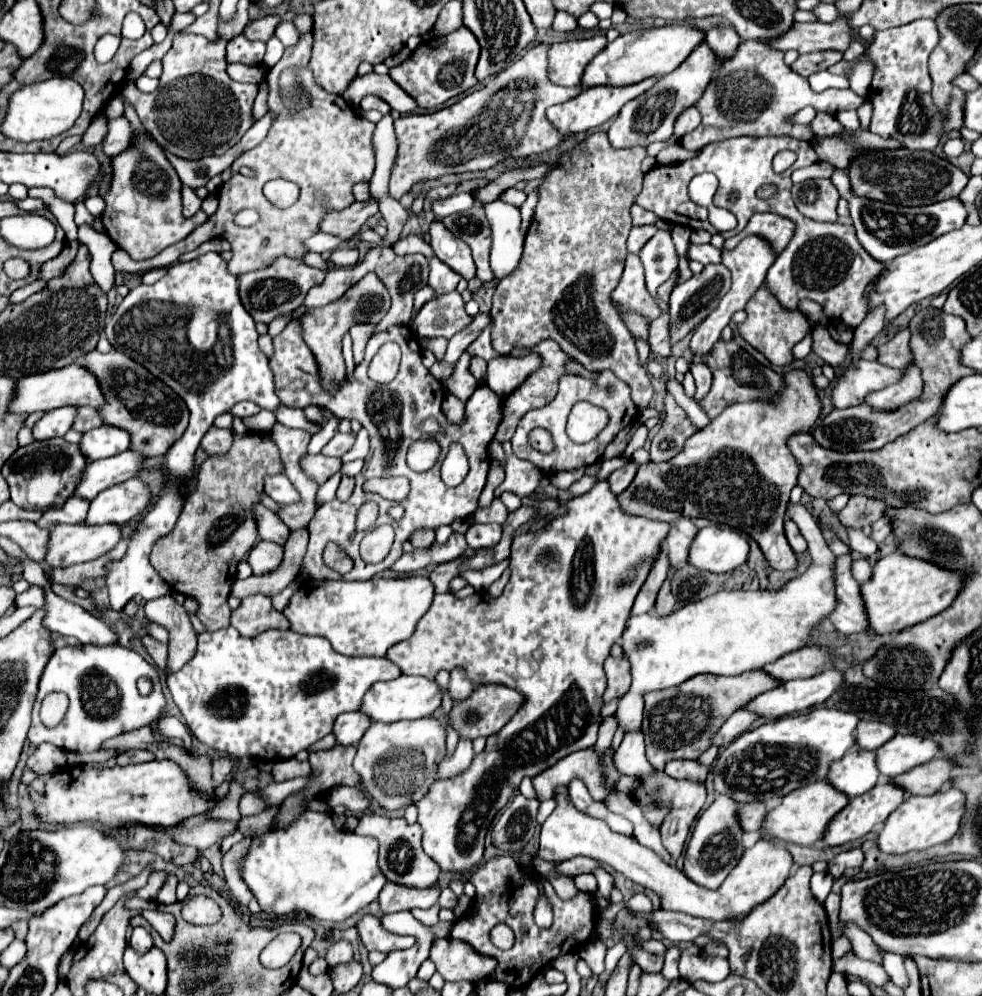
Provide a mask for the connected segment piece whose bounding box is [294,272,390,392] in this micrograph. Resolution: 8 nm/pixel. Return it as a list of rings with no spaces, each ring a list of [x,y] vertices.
[[[366,274],[360,282],[356,282],[352,288],[348,288],[348,292],[340,298],[334,300],[322,308],[304,308],[300,306],[298,310],[294,310],[294,318],[302,322],[304,328],[304,340],[310,346],[310,350],[316,356],[316,362],[320,366],[320,378],[322,378],[322,386],[330,392],[334,392],[338,388],[338,384],[346,378],[346,368],[344,368],[344,358],[342,358],[342,336],[348,332],[348,328],[356,322],[372,322],[378,324],[384,314],[390,308],[390,294],[386,290],[386,286],[378,280],[376,274]]]

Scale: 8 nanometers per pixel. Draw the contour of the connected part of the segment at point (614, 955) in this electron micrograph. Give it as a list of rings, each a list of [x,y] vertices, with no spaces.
[[[618,940],[606,954],[606,972],[612,972],[616,962],[620,960],[620,956],[626,952],[626,942],[624,940]]]

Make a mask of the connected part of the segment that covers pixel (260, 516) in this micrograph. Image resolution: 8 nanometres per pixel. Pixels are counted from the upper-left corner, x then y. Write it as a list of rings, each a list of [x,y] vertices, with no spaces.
[[[262,504],[254,508],[256,512],[256,520],[258,520],[258,534],[262,540],[270,540],[278,546],[284,546],[288,536],[290,536],[290,528],[278,518],[278,514],[270,512],[268,508],[264,508]]]

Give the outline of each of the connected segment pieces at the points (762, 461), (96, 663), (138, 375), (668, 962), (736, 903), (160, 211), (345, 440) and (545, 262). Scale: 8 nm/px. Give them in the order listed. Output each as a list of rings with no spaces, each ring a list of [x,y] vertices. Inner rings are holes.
[[[792,370],[792,374],[784,374],[784,388],[782,388],[782,394],[778,394],[778,398],[770,398],[770,402],[740,402],[740,404],[728,406],[718,418],[712,420],[710,426],[698,430],[692,438],[688,438],[684,450],[682,450],[678,456],[674,456],[674,458],[668,460],[668,462],[652,462],[652,460],[650,460],[650,462],[646,462],[646,464],[642,464],[642,466],[638,468],[638,474],[636,474],[634,482],[618,496],[620,506],[622,506],[622,510],[628,512],[628,514],[644,516],[644,518],[650,518],[650,520],[674,522],[674,520],[678,520],[678,518],[682,518],[682,516],[688,516],[688,518],[698,516],[698,518],[714,520],[714,522],[718,522],[718,524],[726,524],[726,526],[730,526],[730,528],[734,528],[734,530],[738,530],[738,532],[742,532],[742,534],[752,536],[752,538],[760,544],[760,548],[762,548],[762,552],[764,552],[764,556],[766,556],[766,560],[768,560],[768,564],[770,564],[772,568],[776,568],[776,570],[796,568],[796,556],[794,556],[792,548],[788,546],[786,536],[784,536],[784,528],[782,528],[782,518],[784,518],[784,514],[786,514],[790,490],[798,484],[798,482],[796,482],[796,480],[798,480],[798,462],[794,462],[794,458],[792,458],[792,454],[790,454],[790,448],[786,446],[786,438],[790,438],[790,434],[798,434],[798,432],[802,432],[802,430],[810,432],[810,428],[816,424],[816,420],[820,418],[820,414],[822,414],[822,402],[820,402],[820,398],[818,398],[818,392],[816,392],[816,388],[814,388],[810,376],[808,376],[804,370]]]
[[[120,644],[116,646],[66,646],[52,654],[38,684],[38,696],[32,708],[32,726],[28,740],[36,746],[40,742],[52,742],[64,752],[96,752],[110,738],[124,732],[132,732],[142,726],[156,724],[166,710],[166,698],[162,692],[158,670],[148,664],[140,654]],[[148,676],[154,682],[150,696],[138,696],[136,680]],[[50,692],[64,692],[70,698],[68,712],[56,728],[46,728],[40,718],[40,702]]]
[[[98,350],[86,354],[78,360],[78,364],[90,368],[106,396],[106,404],[98,408],[102,414],[104,424],[120,426],[132,434],[132,450],[138,450],[146,456],[160,456],[170,450],[170,446],[186,432],[186,422],[190,418],[190,412],[186,410],[186,404],[170,386],[166,386],[162,380],[154,378],[144,366],[134,362],[122,352],[108,352],[100,354]]]
[[[670,946],[666,948],[666,956],[664,956],[664,968],[662,968],[662,974],[666,980],[676,980],[678,974],[678,954],[680,954],[680,948],[678,946]]]
[[[558,788],[556,800],[558,800],[556,810],[546,818],[540,830],[538,856],[552,862],[570,860],[576,856],[588,856],[598,862],[606,862],[616,872],[624,874],[626,878],[658,892],[662,902],[660,908],[664,910],[678,910],[690,916],[710,918],[710,920],[744,918],[754,906],[768,900],[784,884],[784,880],[790,876],[794,866],[790,852],[778,840],[760,838],[752,848],[744,850],[740,862],[736,864],[736,868],[730,872],[730,876],[724,880],[724,884],[718,890],[706,890],[694,884],[690,878],[686,878],[686,874],[680,872],[676,866],[662,862],[650,848],[638,844],[636,838],[612,832],[604,820],[596,820],[596,818],[590,818],[588,814],[578,812],[568,800],[566,788]]]
[[[126,102],[124,108],[124,116],[136,128],[138,136],[126,152],[112,158],[114,176],[112,188],[104,198],[106,208],[102,212],[102,224],[116,246],[124,248],[134,260],[146,260],[162,252],[166,246],[184,240],[198,226],[202,226],[208,216],[202,210],[198,210],[192,218],[182,216],[182,182],[176,170],[166,160],[156,140],[142,128],[134,108]]]
[[[336,432],[334,438],[322,448],[322,454],[324,456],[338,456],[340,458],[340,456],[344,456],[352,448],[354,440],[356,440],[356,436],[352,432],[348,432],[348,434]]]
[[[604,132],[590,134],[582,144],[564,154],[558,168],[550,172],[540,186],[534,224],[530,224],[524,240],[522,262],[514,274],[508,274],[498,282],[492,300],[492,348],[498,354],[510,354],[514,348],[532,348],[542,340],[554,340],[586,370],[612,370],[616,378],[630,386],[638,408],[648,408],[652,402],[652,384],[646,368],[638,362],[638,350],[632,334],[610,306],[610,292],[624,270],[626,238],[632,228],[630,206],[642,188],[640,162],[644,158],[646,148],[616,150],[608,144],[608,136]]]

